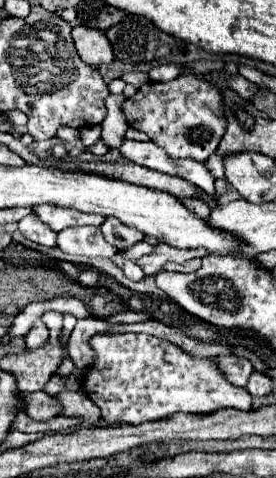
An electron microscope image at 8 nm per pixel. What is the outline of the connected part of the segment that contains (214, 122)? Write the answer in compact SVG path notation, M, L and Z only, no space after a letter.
M179 76L169 82L147 82L123 104L129 126L143 130L169 156L207 160L215 154L225 130L221 92L215 84L197 76Z

